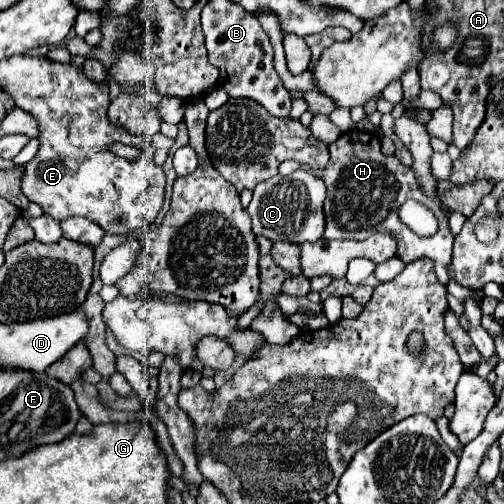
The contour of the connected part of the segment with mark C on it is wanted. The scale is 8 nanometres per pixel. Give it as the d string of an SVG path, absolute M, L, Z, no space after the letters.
M302 169L286 177L276 175L268 181L262 181L254 187L252 201L246 209L252 219L252 231L268 237L270 241L290 241L296 245L304 241L314 243L324 235L324 195L324 181Z

